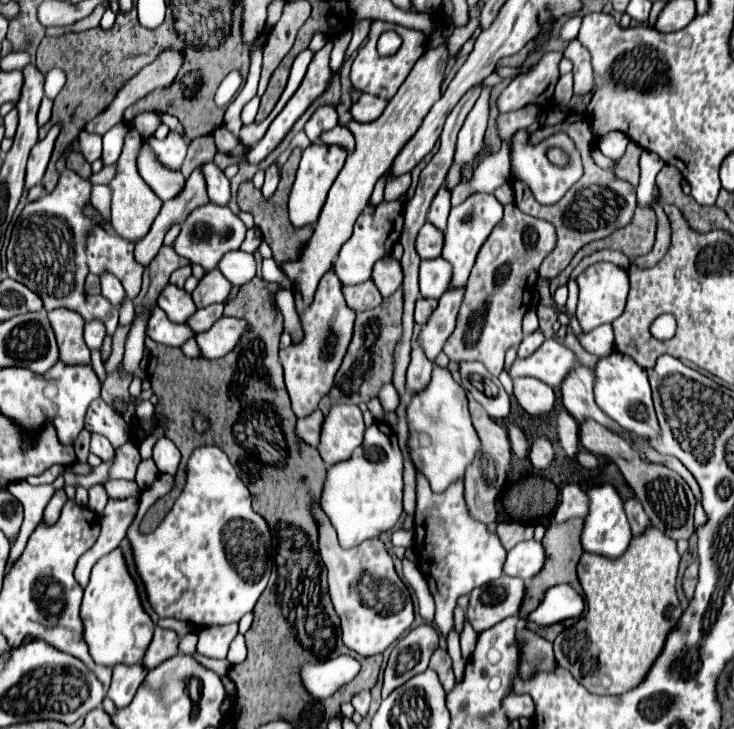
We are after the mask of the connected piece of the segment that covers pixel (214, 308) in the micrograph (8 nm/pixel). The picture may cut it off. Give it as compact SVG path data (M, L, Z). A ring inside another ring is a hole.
M212 304L208 308L196 310L196 314L186 320L186 324L190 326L190 330L194 330L194 334L206 332L218 318L222 318L222 310L224 310L224 304Z

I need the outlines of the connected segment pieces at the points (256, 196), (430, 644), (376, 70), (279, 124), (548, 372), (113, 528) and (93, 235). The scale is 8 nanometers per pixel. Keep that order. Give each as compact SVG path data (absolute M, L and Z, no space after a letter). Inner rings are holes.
M294 148L288 162L284 164L282 168L282 178L280 178L280 184L274 192L274 196L270 196L268 200L262 196L262 192L258 188L254 188L252 182L242 182L240 188L238 188L238 194L236 194L236 202L238 202L238 208L244 210L244 212L250 212L254 216L254 224L256 228L262 232L262 240L272 248L272 254L274 254L274 260L278 264L278 268L282 266L282 262L286 260L296 260L300 256L300 250L304 248L304 244L310 240L312 236L312 226L304 226L304 228L294 228L290 222L288 222L288 214L286 214L286 204L288 204L288 194L290 194L290 188L292 188L292 182L294 182L294 174L298 170L298 162L300 162L300 154L302 150L300 148Z
M430 624L412 628L404 638L398 640L394 650L390 652L390 658L384 670L382 698L386 698L392 690L396 690L412 676L428 668L428 660L432 652L438 648L438 640L440 640L438 632Z
M372 20L372 26L370 26L370 32L368 32L368 42L358 50L354 62L352 62L352 68L350 68L350 82L356 90L360 92L366 92L366 94L374 94L374 96L380 96L384 100L392 100L392 96L396 94L396 90L400 88L400 84L406 80L406 76L410 74L412 66L416 64L416 60L424 54L426 50L426 44L428 44L428 38L422 30L414 30L414 28L404 28L400 24L392 24L392 22L382 22L382 20ZM386 30L394 30L402 36L402 46L400 50L394 54L394 56L386 56L382 58L378 52L376 52L376 42L380 38L382 32Z
M328 42L322 50L318 50L314 54L300 88L288 100L284 110L274 118L274 122L270 124L264 138L252 146L252 150L246 156L248 162L258 164L260 160L264 160L278 146L278 142L286 136L286 132L292 128L292 124L298 120L298 116L302 116L306 112L306 108L312 104L312 100L326 90L328 80L332 76L332 70L328 66L330 50L332 50L332 42Z
M548 338L532 356L516 358L514 364L508 368L508 374L512 380L518 376L530 376L542 380L552 388L558 388L568 370L572 370L576 364L578 362L568 348Z
M124 498L124 500L108 500L102 516L100 516L100 526L102 532L96 540L96 544L82 554L82 558L78 560L76 566L76 580L82 588L86 588L88 578L90 578L90 570L92 566L106 556L108 552L112 552L126 534L126 528L130 526L130 522L134 520L138 512L138 500L136 498Z
M96 226L88 234L86 260L92 274L100 276L102 272L112 272L122 282L130 300L138 296L144 266L134 260L134 242Z

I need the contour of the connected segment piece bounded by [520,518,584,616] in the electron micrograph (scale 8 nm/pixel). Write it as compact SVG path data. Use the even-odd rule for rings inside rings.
M570 518L562 524L558 522L552 522L548 528L546 528L546 534L542 538L542 544L544 544L544 550L548 554L548 560L544 562L544 568L540 574L536 574L532 578L532 582L526 586L526 594L524 594L524 600L522 600L522 608L520 608L520 616L524 614L530 614L540 602L542 602L542 596L544 592L550 588L550 586L556 586L556 584L572 584L572 588L576 588L576 592L582 592L580 584L578 584L578 576L576 576L576 564L582 556L582 546L580 546L580 534L582 534L582 518Z

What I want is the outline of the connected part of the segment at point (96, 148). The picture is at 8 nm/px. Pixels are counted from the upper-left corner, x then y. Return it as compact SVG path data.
M82 132L80 138L78 138L78 144L74 146L76 150L80 150L88 162L94 162L100 158L100 152L102 152L102 138L100 136L92 136L88 132Z

